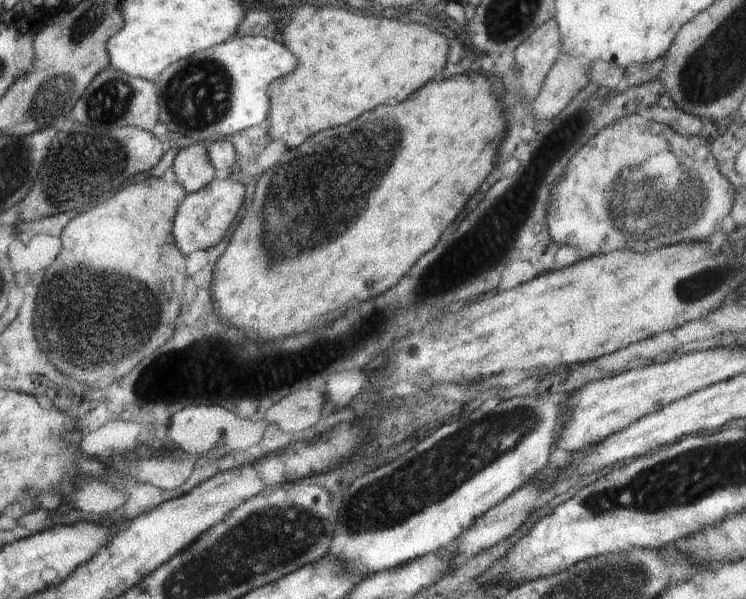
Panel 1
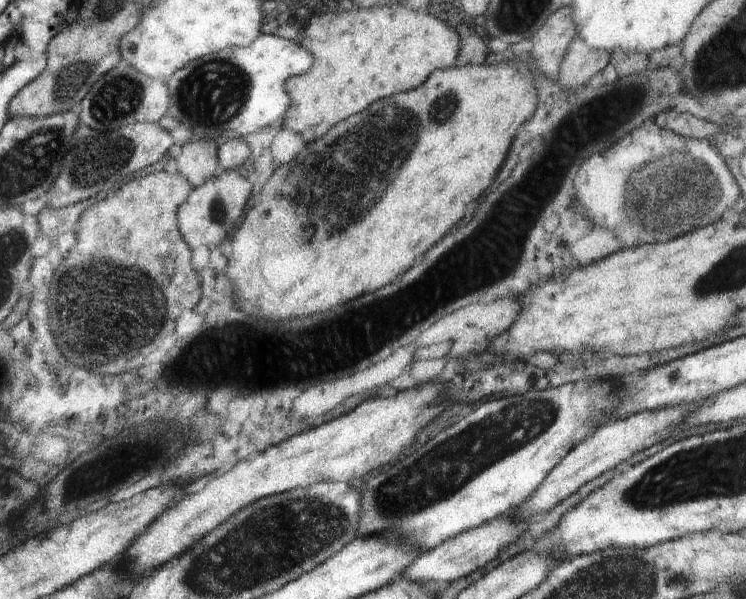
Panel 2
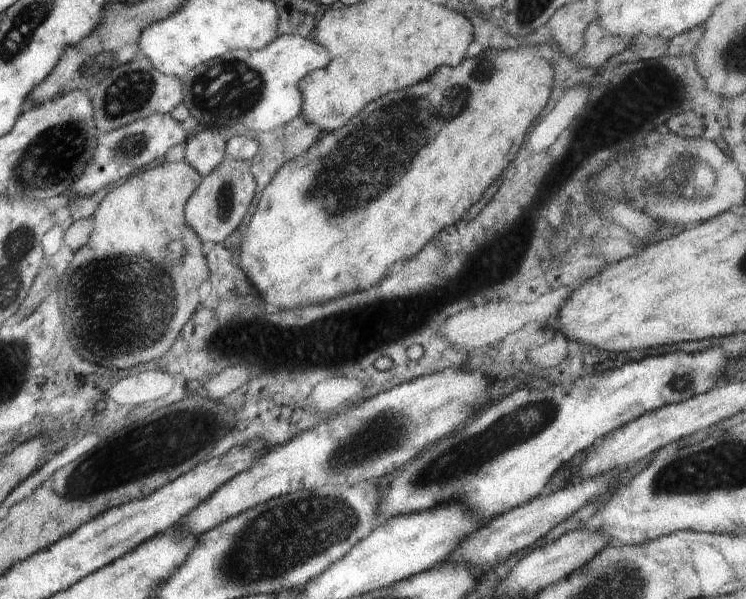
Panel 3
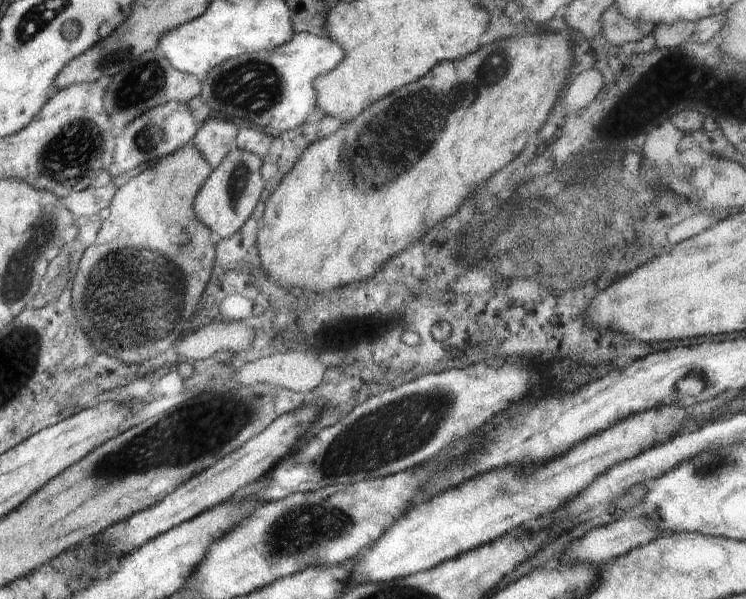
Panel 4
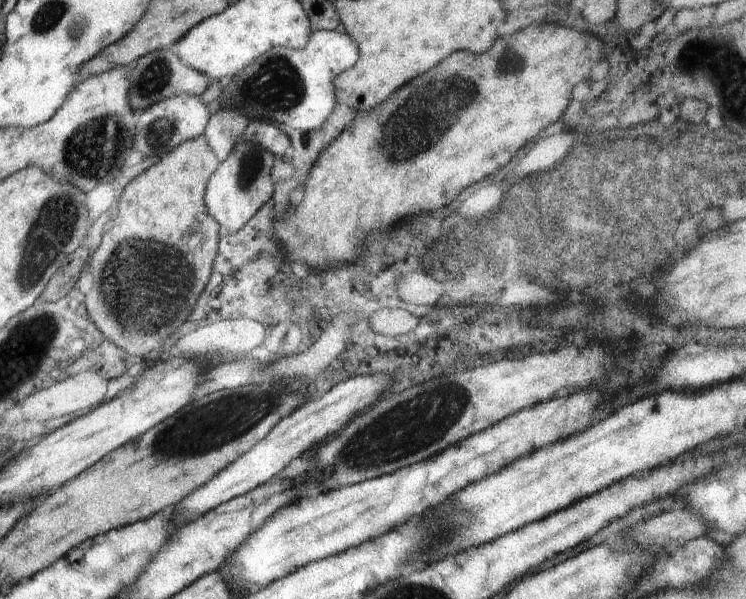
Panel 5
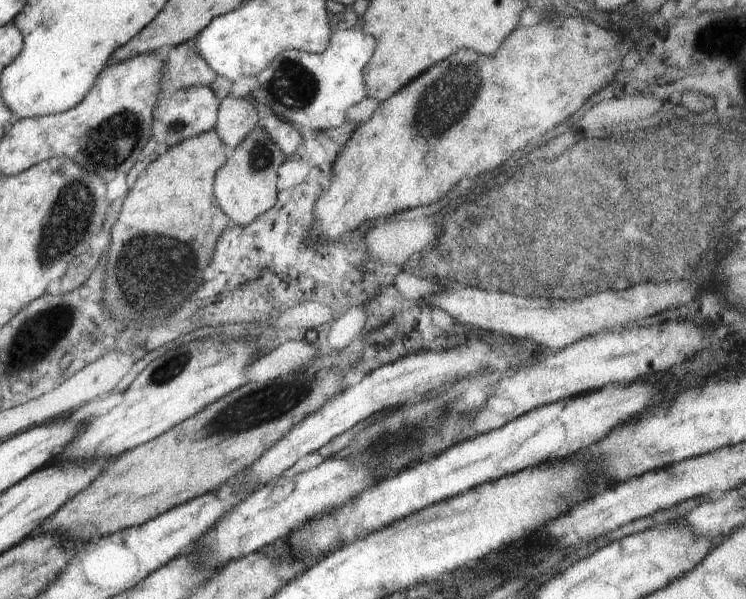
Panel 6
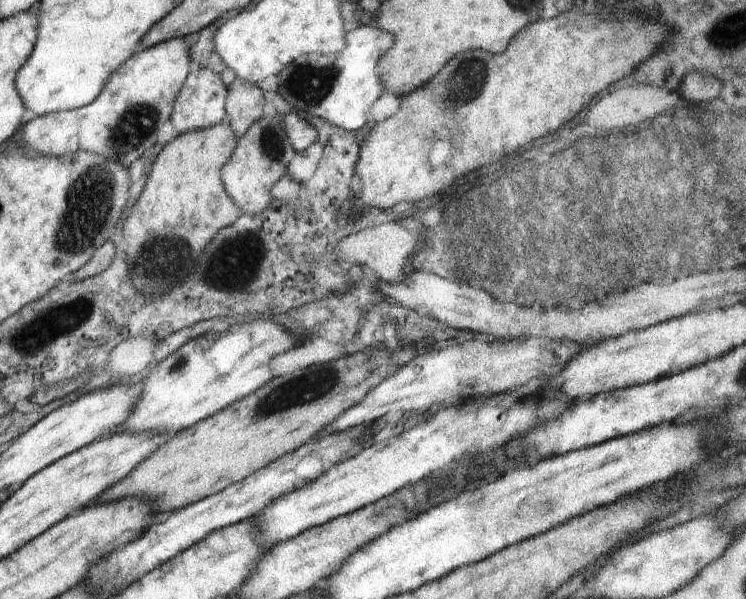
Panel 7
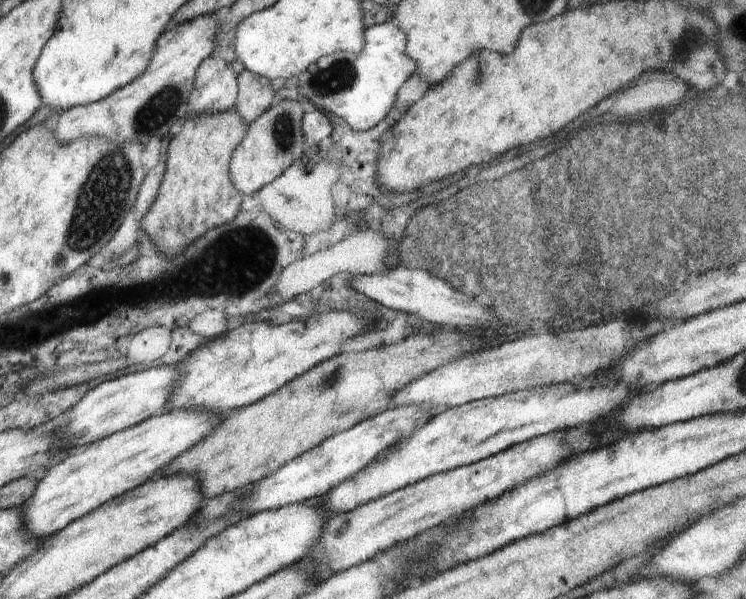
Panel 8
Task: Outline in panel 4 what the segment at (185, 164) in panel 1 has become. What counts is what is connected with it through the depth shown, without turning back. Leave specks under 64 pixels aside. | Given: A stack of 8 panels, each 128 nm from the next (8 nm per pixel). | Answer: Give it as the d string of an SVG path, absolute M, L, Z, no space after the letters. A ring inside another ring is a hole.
M213 116L201 122L191 144L216 168L236 146L239 129L232 121Z

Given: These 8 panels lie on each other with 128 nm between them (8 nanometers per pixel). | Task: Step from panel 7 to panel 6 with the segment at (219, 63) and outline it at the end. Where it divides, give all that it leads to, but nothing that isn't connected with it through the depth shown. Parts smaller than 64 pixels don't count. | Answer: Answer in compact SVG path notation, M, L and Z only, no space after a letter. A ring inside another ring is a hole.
M186 42L168 50L161 82L161 96L179 88L194 85L211 86L218 76L197 51L194 42Z

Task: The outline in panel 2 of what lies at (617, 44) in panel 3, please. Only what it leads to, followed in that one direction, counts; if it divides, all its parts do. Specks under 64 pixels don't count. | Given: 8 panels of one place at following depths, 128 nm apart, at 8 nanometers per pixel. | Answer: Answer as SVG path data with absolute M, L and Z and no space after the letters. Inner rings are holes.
M576 35L562 59L556 80L564 88L587 84L592 76L599 76L609 62L611 54L607 50L592 48Z

